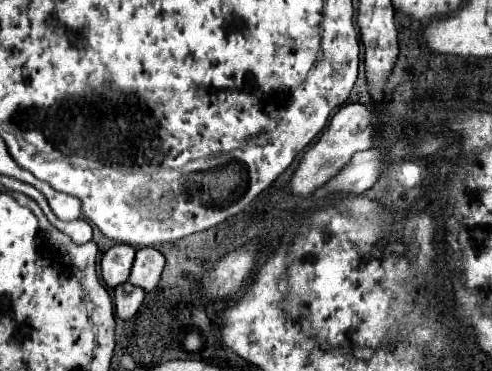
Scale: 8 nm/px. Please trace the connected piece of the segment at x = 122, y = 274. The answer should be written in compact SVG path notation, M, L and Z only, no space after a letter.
M113 245L101 261L101 275L109 287L117 287L129 279L131 265L135 261L135 247Z

